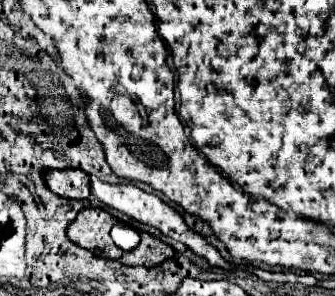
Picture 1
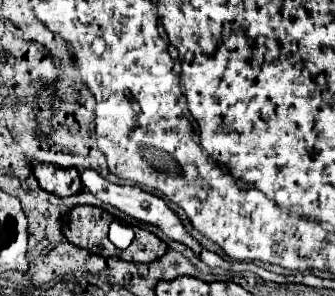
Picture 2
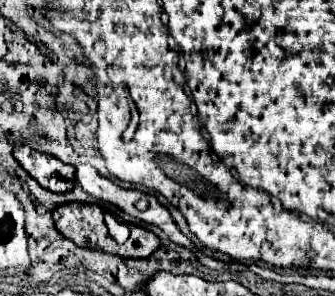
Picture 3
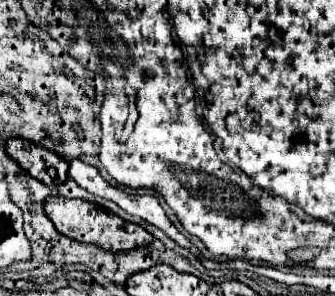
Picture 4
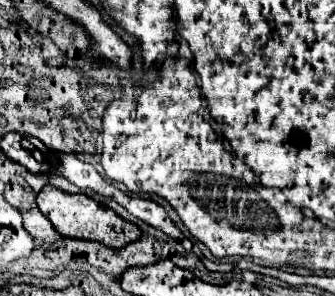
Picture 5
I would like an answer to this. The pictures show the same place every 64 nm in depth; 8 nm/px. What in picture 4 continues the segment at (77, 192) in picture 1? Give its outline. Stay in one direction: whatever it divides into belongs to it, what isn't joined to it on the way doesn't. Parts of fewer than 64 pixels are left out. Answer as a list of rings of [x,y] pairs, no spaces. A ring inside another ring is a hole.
[[[10,138],[6,140],[4,148],[12,160],[16,160],[26,172],[36,176],[36,180],[40,180],[42,184],[52,186],[66,182],[68,164],[60,154],[24,138]]]

